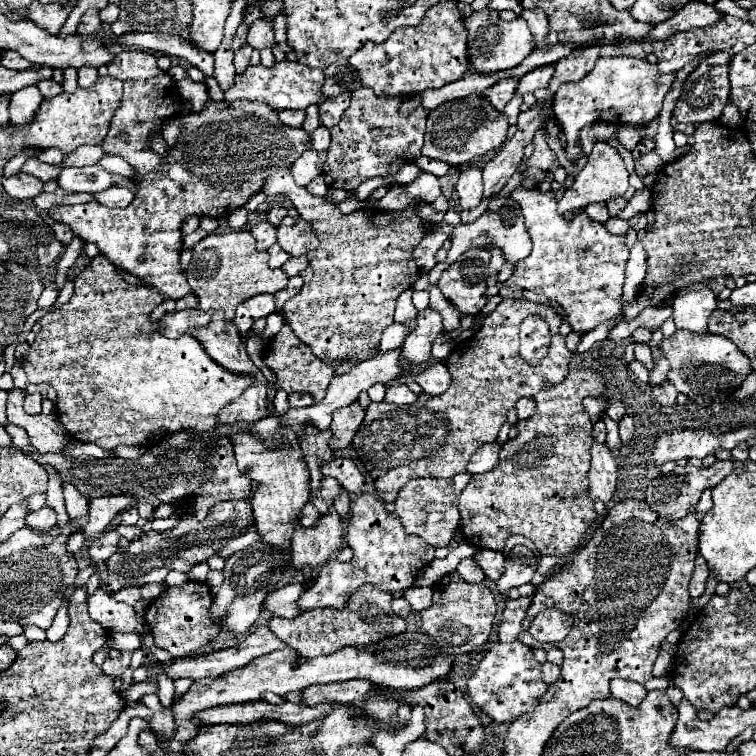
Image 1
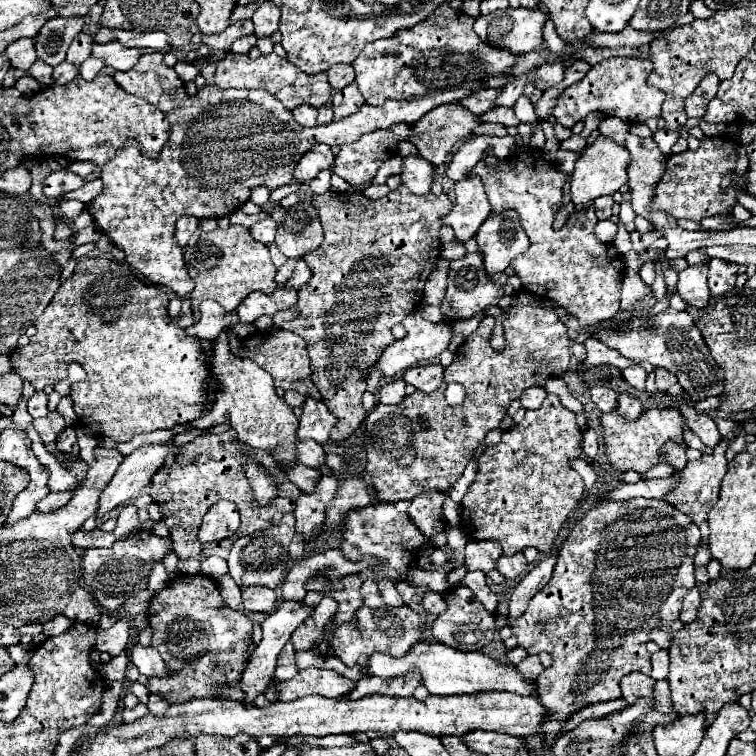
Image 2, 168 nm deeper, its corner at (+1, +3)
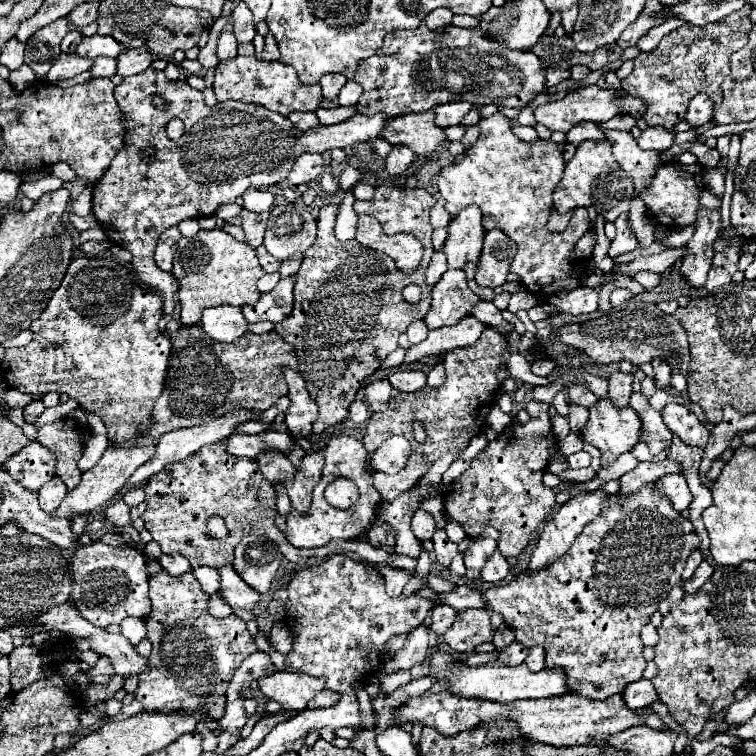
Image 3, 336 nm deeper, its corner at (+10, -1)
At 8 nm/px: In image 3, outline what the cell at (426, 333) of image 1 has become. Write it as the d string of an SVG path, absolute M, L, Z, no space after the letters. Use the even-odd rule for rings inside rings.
M434 252L432 254L432 260L430 260L430 266L426 268L426 282L430 288L436 286L436 282L440 280L440 276L448 270L446 266L446 256L444 252Z

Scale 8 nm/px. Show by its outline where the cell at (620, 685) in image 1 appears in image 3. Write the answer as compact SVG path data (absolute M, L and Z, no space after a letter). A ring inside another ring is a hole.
M644 678L638 680L638 682L628 684L628 686L624 688L622 696L624 696L624 704L626 704L630 710L642 710L642 708L646 708L648 704L652 704L652 702L658 700L658 694L656 694L652 682L650 682L650 680L644 680Z

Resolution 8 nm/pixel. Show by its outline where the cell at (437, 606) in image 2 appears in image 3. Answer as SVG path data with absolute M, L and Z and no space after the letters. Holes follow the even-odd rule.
M434 606L432 612L430 612L430 620L432 620L430 628L432 628L438 636L442 636L442 634L452 626L454 616L456 616L456 610L454 610L454 608L450 608L450 606Z

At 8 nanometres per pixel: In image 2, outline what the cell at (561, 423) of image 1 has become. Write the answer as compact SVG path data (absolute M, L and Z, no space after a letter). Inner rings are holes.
M549 394L541 408L529 410L519 424L503 432L501 442L489 446L477 462L475 482L463 496L461 522L471 540L497 540L505 556L513 556L527 546L549 554L569 512L579 504L585 484L567 466L571 458L581 458L581 430L575 414Z

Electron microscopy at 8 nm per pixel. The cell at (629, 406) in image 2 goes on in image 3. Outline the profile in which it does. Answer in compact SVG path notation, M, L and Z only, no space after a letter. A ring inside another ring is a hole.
M620 370L612 372L608 378L608 400L616 404L616 408L626 408L632 396L632 374L624 374Z

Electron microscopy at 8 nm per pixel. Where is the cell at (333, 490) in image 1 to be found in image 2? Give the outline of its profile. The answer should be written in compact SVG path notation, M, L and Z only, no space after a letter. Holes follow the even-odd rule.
M291 464L287 470L287 476L293 484L299 486L301 492L311 492L311 488L317 484L321 472L315 468L309 468L305 464Z

